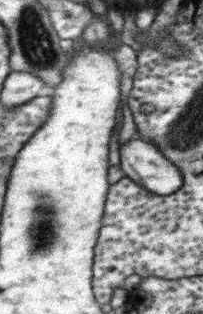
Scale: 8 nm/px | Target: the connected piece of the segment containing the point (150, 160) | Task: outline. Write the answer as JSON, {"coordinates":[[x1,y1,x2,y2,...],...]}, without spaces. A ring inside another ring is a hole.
{"coordinates":[[131,137,119,145,119,166,125,177,138,182,151,193,169,195,177,192,183,175,154,145]]}

